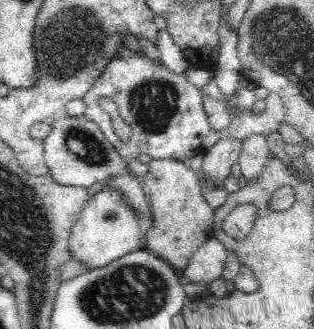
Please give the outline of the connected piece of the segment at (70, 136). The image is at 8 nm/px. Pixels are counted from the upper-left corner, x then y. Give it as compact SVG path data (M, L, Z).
M65 112L57 114L51 122L51 130L47 138L43 140L45 144L45 168L49 170L49 178L67 188L91 188L101 180L113 178L111 188L117 188L127 196L127 204L135 208L135 212L149 212L149 202L145 200L145 190L143 190L143 178L135 178L133 174L129 176L127 170L127 160L115 152L115 146L103 136L99 126L85 118L85 116L67 116Z

